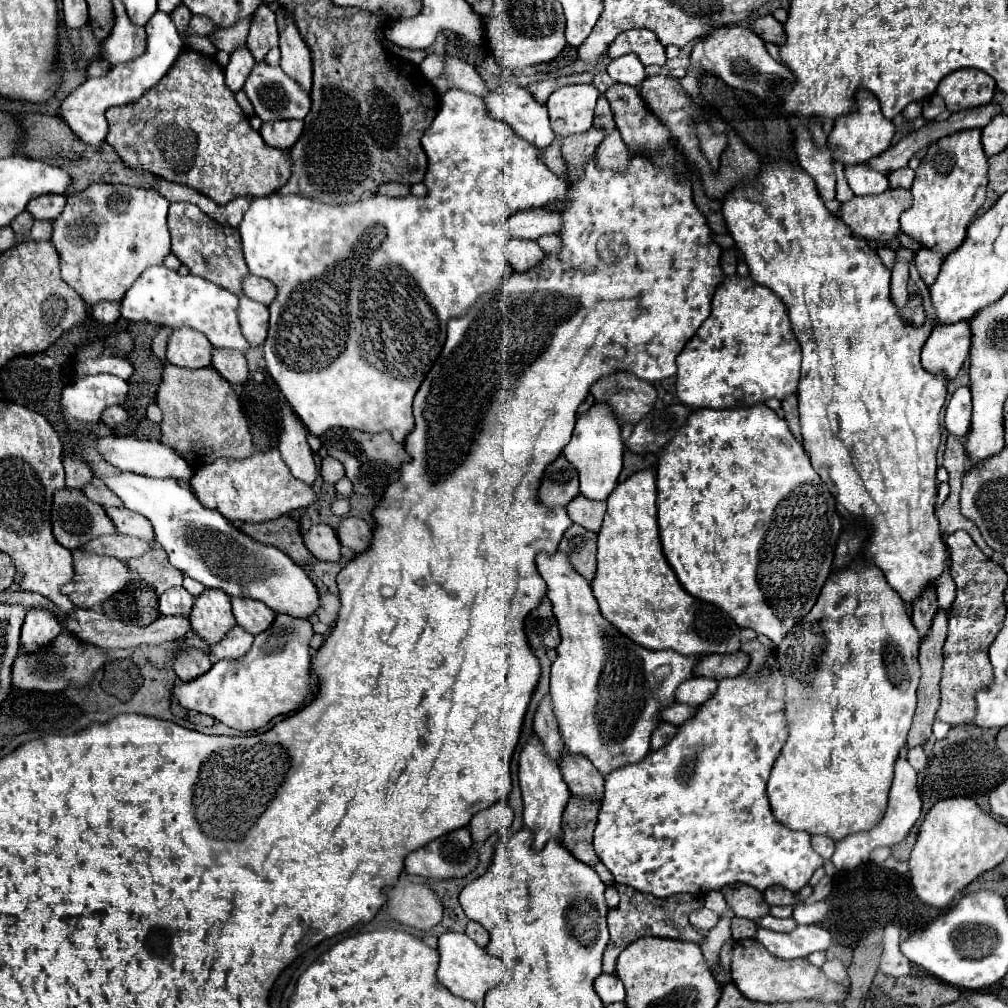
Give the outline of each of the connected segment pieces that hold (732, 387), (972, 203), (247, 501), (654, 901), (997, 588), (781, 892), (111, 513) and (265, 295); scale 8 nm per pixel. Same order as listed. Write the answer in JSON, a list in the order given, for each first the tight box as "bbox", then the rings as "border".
[{"bbox":[677,274,801,408],"border":[[[739,274],[727,276],[715,296],[711,316],[699,326],[695,336],[685,344],[677,356],[677,396],[683,404],[691,408],[735,408],[741,404],[761,404],[769,398],[785,400],[797,392],[801,374],[801,348],[793,336],[793,326],[789,320],[789,310],[781,298],[769,288],[757,284],[753,278],[743,278]]]},{"bbox":[901,130,987,256],"border":[[[961,130],[933,142],[915,170],[911,192],[913,206],[901,214],[901,230],[921,246],[939,250],[943,256],[953,252],[963,242],[969,222],[985,202],[987,156],[981,146],[981,130]]]},{"bbox":[191,448,317,522],"border":[[[277,448],[265,452],[253,452],[245,460],[219,458],[213,464],[205,464],[193,478],[191,490],[207,508],[219,510],[231,522],[267,522],[281,516],[289,516],[293,510],[307,508],[317,502],[317,494],[311,484],[297,480],[283,462]]]},{"bbox":[603,888,705,974],"border":[[[629,888],[621,894],[621,902],[617,908],[611,908],[607,914],[607,924],[609,924],[609,934],[611,940],[603,952],[603,970],[607,974],[615,972],[615,960],[627,948],[631,942],[645,938],[645,936],[659,936],[659,938],[673,938],[673,940],[685,940],[685,942],[695,942],[703,944],[705,936],[699,934],[687,920],[687,916],[703,906],[703,898],[693,896],[693,894],[677,894],[669,898],[657,898],[649,894],[641,894],[635,888]]]},{"bbox":[937,530,1007,726],"border":[[[965,530],[949,534],[947,548],[951,554],[951,576],[957,584],[957,596],[949,610],[949,634],[943,646],[941,706],[937,710],[937,718],[941,722],[957,726],[975,720],[975,694],[993,684],[989,646],[1001,632],[1007,612],[1007,606],[1003,602],[1003,590],[1007,588],[1007,572],[981,552]]]},{"bbox":[763,886,797,906],"border":[[[769,886],[767,890],[763,890],[763,896],[769,906],[791,906],[797,902],[795,894],[781,886]]]},{"bbox":[105,506,153,540],"border":[[[107,506],[105,512],[113,520],[117,532],[129,534],[129,536],[141,536],[145,540],[147,538],[153,540],[153,528],[151,528],[149,520],[145,520],[141,514],[131,512],[127,508],[115,508],[115,506]]]},{"bbox":[243,274,277,304],"border":[[[249,274],[243,278],[243,294],[261,302],[261,304],[271,304],[277,290],[275,290],[275,284],[271,284],[267,278]]]}]

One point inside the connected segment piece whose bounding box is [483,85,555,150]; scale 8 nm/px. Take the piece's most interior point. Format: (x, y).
(515, 105)

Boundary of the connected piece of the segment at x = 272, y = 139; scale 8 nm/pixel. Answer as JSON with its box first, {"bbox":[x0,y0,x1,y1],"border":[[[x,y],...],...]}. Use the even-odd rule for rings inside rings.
{"bbox":[259,120,303,150],"border":[[[303,120],[269,122],[269,124],[263,124],[259,132],[267,146],[273,146],[279,150],[291,150],[303,132]]]}

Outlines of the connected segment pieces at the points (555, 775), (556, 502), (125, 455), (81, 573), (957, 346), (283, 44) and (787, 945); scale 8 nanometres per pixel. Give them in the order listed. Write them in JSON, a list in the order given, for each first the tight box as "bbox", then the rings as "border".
[{"bbox":[519,734,571,848],"border":[[[535,734],[527,740],[519,754],[519,784],[521,784],[521,794],[523,794],[523,822],[527,828],[533,832],[533,842],[537,848],[543,848],[549,838],[559,838],[561,836],[561,814],[565,810],[565,804],[571,796],[567,784],[561,778],[559,766],[547,756],[545,748],[541,748],[541,740],[537,740]]]},{"bbox":[537,456,579,508],"border":[[[559,456],[553,464],[545,468],[537,494],[539,504],[547,508],[567,506],[569,500],[573,500],[579,494],[577,470],[563,456]]]},{"bbox":[95,436,193,480],"border":[[[107,436],[107,438],[97,438],[95,450],[101,454],[101,458],[105,462],[109,462],[111,466],[115,466],[121,472],[135,472],[135,474],[143,474],[143,476],[151,476],[151,478],[175,478],[175,480],[189,480],[193,476],[191,466],[177,456],[177,452],[173,452],[173,448],[157,442],[157,440],[139,440],[135,436]]]},{"bbox":[65,550,133,608],"border":[[[73,550],[75,580],[65,588],[79,608],[93,608],[133,580],[127,564],[113,556]]]},{"bbox":[921,322,971,380],"border":[[[967,322],[937,324],[921,350],[921,364],[931,374],[945,374],[953,380],[961,370],[971,346],[971,330]]]},{"bbox":[279,14,311,92],"border":[[[285,14],[285,30],[281,32],[279,48],[283,72],[305,92],[311,92],[311,54],[289,14]]]},{"bbox":[755,924,831,958],"border":[[[813,924],[813,926],[797,926],[789,934],[771,932],[765,928],[759,928],[755,938],[775,956],[779,958],[805,958],[807,954],[815,950],[827,950],[831,944],[829,930]]]}]

